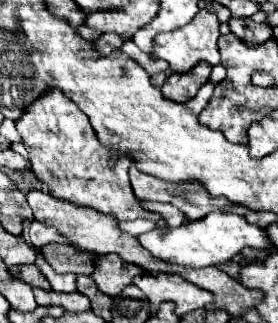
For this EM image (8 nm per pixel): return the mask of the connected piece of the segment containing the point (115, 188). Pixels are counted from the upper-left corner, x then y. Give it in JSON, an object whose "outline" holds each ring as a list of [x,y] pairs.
{"outline":[[[48,89],[44,97],[32,101],[16,121],[16,129],[28,151],[34,175],[54,197],[114,215],[120,221],[140,217],[152,221],[158,219],[158,215],[144,211],[132,193],[128,179],[128,167],[132,159],[120,155],[116,157],[116,165],[112,169],[108,165],[112,149],[104,149],[104,145],[96,141],[96,133],[92,125],[88,125],[88,117],[84,117],[84,113],[80,113],[80,109],[76,109],[76,105],[72,105],[72,101],[60,93],[60,89]]]}

